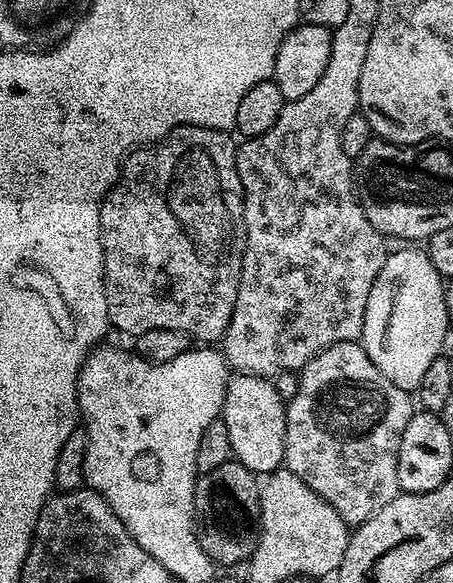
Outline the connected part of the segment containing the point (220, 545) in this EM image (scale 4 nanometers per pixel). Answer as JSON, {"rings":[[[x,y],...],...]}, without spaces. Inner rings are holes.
{"rings":[[[237,461],[220,465],[220,469],[212,469],[199,474],[194,485],[194,532],[198,538],[198,544],[216,565],[222,566],[223,563],[224,566],[230,567],[233,563],[245,564],[249,560],[250,552],[256,549],[258,530],[262,528],[260,525],[259,490],[260,483],[255,472],[248,470]]]}

